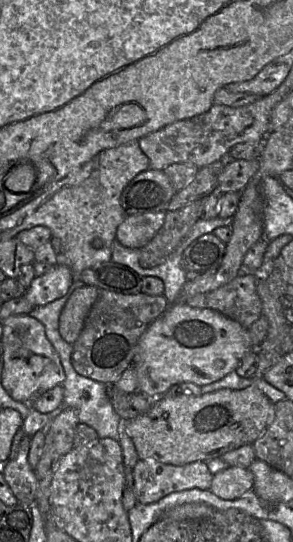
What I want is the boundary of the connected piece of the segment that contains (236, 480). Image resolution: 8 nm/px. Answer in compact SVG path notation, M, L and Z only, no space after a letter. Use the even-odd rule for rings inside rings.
M227 466L213 475L210 491L222 500L236 500L253 490L249 468Z

